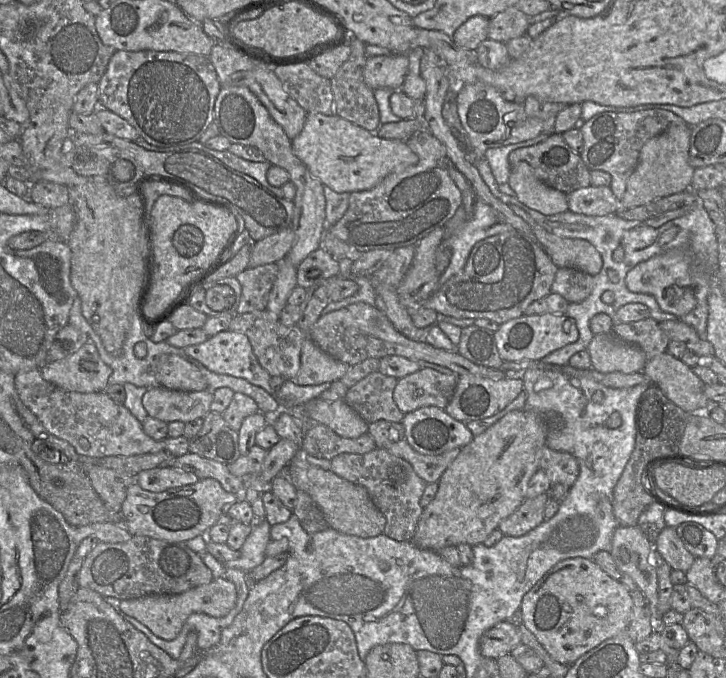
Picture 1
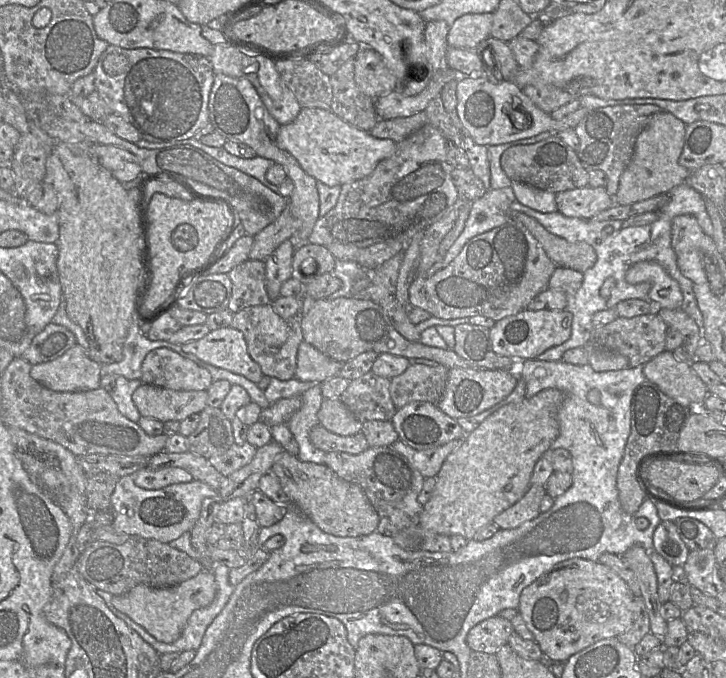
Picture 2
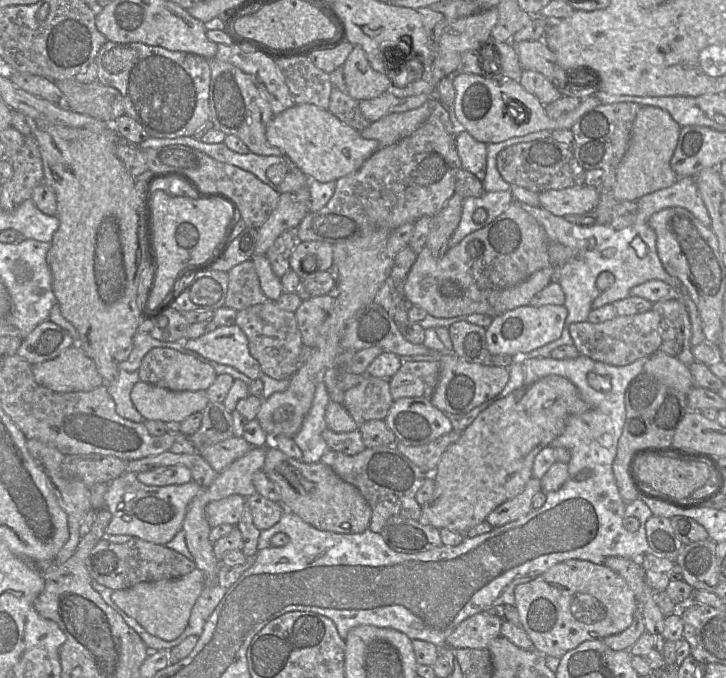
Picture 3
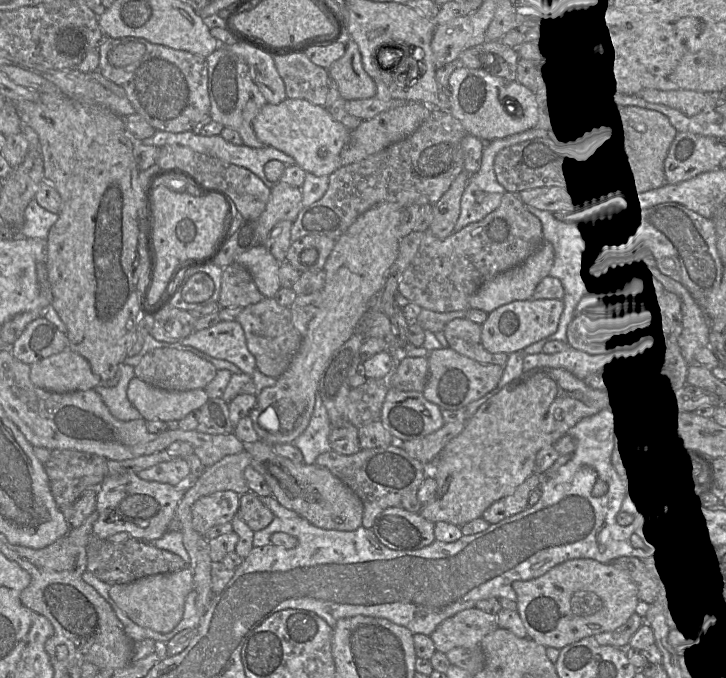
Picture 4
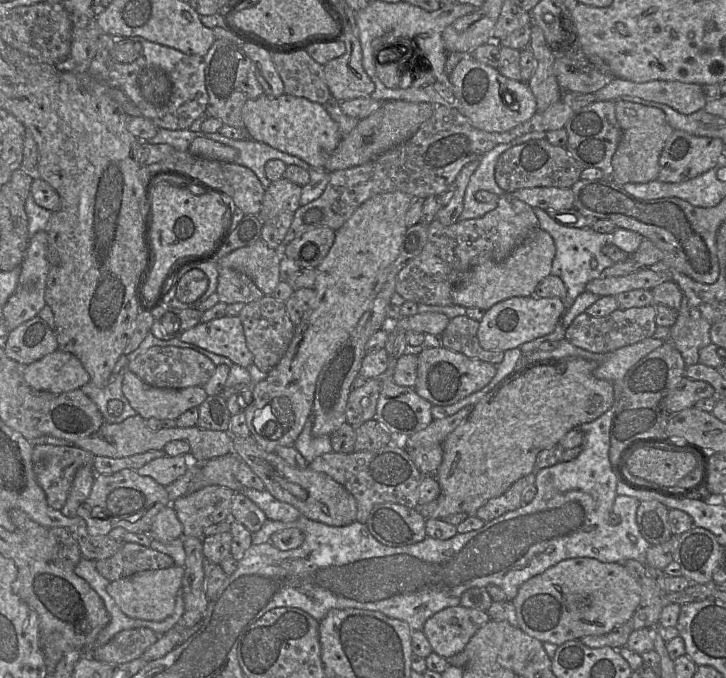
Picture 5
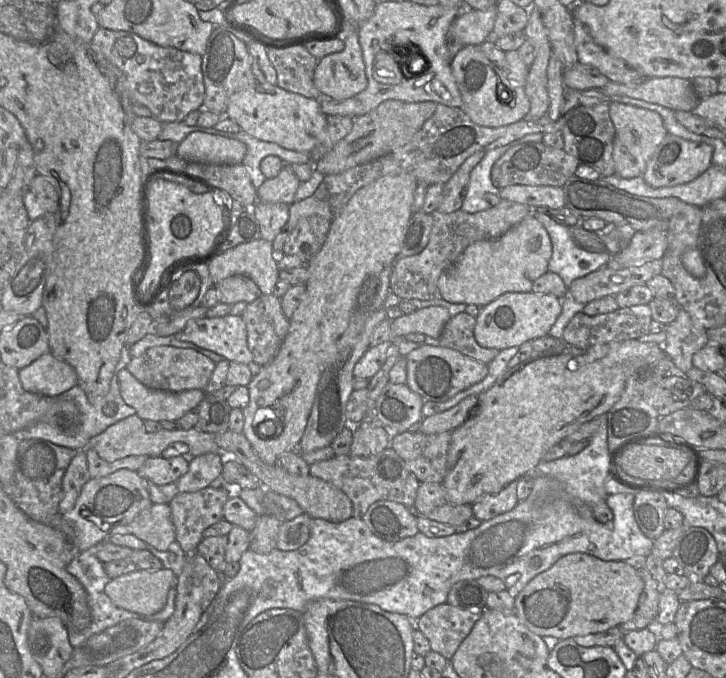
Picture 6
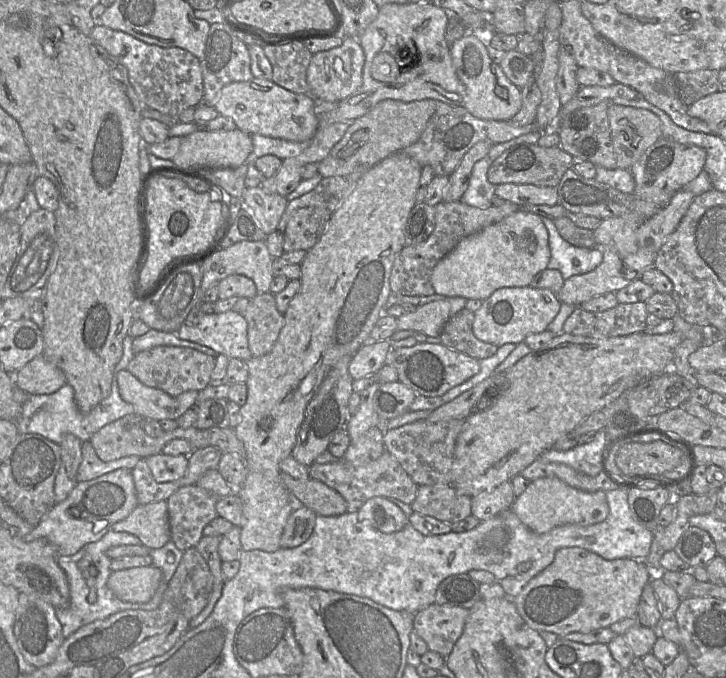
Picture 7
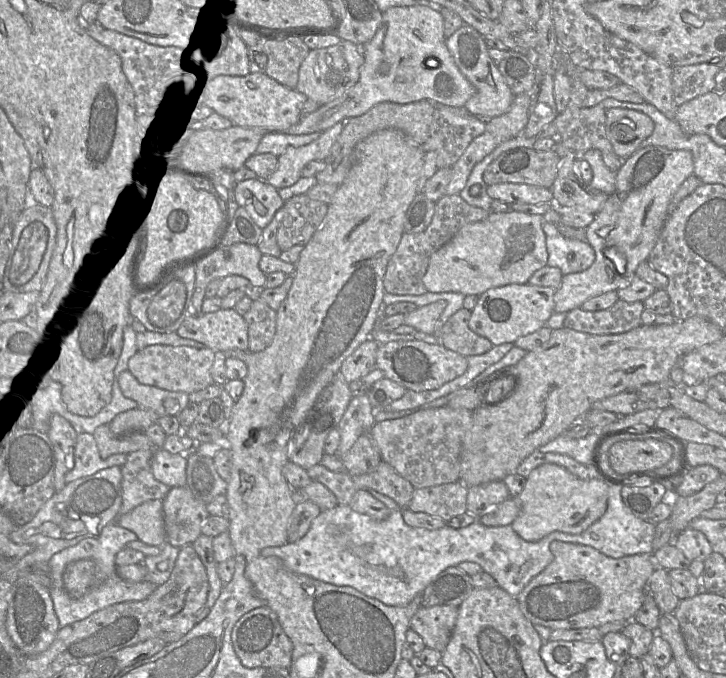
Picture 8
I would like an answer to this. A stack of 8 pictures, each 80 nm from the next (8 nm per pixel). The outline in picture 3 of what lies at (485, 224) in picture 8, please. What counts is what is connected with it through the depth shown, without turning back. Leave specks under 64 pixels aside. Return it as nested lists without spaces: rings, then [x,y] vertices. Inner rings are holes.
[[[555,266],[543,268],[516,286],[494,291],[489,303],[499,315],[521,306],[529,305],[531,299],[552,282]]]

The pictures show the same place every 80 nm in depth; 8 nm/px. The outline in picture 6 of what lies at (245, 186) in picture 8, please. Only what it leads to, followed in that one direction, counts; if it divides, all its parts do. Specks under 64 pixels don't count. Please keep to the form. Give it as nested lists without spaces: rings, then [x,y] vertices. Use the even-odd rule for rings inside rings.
[[[258,201],[252,212],[259,223],[261,238],[272,243],[289,219],[289,205]]]

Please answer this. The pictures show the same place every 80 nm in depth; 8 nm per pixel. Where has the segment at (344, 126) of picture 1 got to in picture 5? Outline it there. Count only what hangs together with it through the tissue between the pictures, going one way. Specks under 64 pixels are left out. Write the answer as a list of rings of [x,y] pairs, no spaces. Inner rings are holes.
[[[286,93],[278,97],[262,94],[248,100],[242,108],[242,120],[249,138],[296,156],[317,170],[324,170],[343,137],[324,105]]]

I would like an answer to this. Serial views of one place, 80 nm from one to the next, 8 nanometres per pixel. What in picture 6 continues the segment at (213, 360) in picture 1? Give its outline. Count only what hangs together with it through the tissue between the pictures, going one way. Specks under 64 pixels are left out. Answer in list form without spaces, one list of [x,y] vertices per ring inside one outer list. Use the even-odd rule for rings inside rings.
[[[228,314],[192,319],[174,336],[212,351],[228,362],[249,364],[253,361],[247,346],[246,326],[241,316]]]

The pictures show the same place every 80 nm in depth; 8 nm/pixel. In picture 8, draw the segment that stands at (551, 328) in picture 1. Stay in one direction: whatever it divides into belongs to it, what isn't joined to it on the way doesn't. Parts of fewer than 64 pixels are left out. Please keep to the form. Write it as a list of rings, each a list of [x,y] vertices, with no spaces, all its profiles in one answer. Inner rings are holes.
[[[509,284],[501,287],[490,288],[479,296],[469,320],[470,329],[492,342],[494,346],[513,343],[520,337],[534,333],[544,327],[554,311],[555,290],[550,287],[541,287],[526,284]]]

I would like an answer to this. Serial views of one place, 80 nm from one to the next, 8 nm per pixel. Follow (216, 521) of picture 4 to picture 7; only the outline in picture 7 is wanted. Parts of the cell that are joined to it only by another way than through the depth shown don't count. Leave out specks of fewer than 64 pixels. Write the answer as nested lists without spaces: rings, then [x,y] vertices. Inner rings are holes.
[[[197,485],[180,487],[167,499],[170,540],[174,542],[178,549],[185,551],[197,546],[204,536],[204,527],[218,517],[216,503],[219,499],[216,495]]]

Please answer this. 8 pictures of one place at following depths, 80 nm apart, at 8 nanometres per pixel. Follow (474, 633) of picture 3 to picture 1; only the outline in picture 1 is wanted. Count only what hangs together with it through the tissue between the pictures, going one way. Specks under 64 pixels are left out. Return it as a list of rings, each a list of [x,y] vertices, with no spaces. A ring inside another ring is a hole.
[[[504,621],[483,634],[479,650],[483,657],[497,660],[503,655],[511,654],[511,651],[521,643],[522,635],[519,627]]]

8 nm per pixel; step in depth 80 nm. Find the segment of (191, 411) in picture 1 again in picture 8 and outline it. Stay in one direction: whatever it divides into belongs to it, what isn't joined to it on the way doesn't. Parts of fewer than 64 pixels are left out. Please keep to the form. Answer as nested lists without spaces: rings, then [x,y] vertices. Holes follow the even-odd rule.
[[[127,370],[119,374],[117,382],[124,397],[135,401],[138,408],[153,411],[158,416],[176,417],[189,403],[187,393],[141,384]]]

